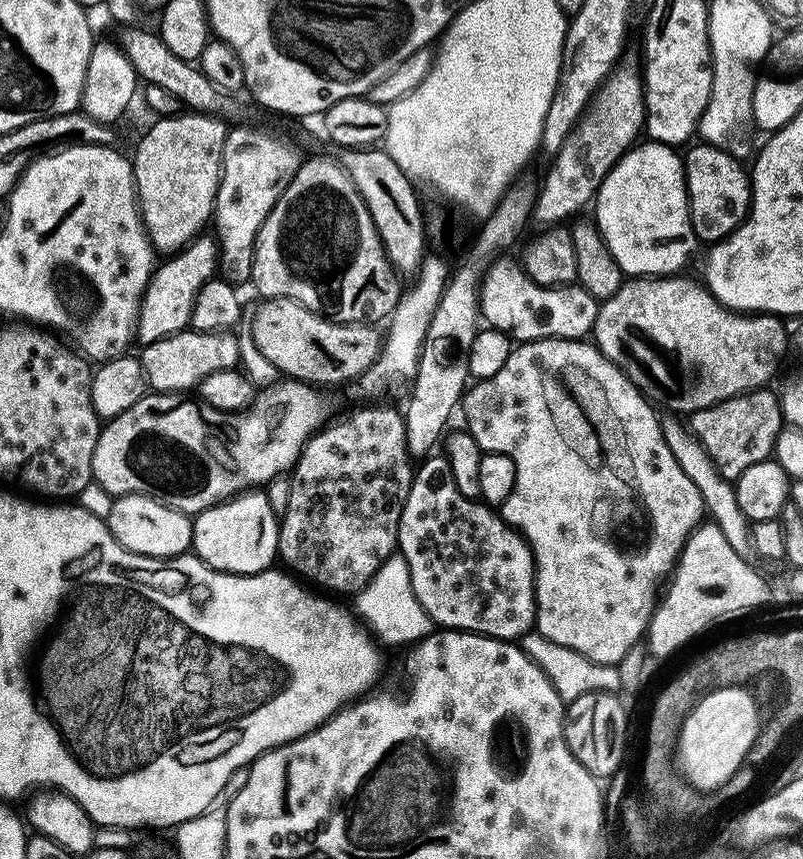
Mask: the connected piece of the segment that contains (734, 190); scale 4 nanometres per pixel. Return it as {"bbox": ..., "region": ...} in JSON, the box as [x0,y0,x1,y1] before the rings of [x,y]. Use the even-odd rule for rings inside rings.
{"bbox":[684,147,752,246],"region":[[[689,147],[688,154],[685,153],[684,190],[688,192],[686,202],[691,210],[692,229],[697,239],[714,246],[727,240],[748,219],[752,207],[751,175],[732,155],[716,147],[699,147]]]}

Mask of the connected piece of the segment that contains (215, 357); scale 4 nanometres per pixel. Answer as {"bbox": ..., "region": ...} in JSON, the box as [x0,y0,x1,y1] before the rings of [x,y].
{"bbox":[142,331,241,394],"region":[[[186,331],[174,334],[162,342],[154,342],[143,349],[142,359],[144,361],[144,373],[148,379],[149,389],[153,393],[175,392],[177,394],[188,394],[199,389],[203,380],[210,378],[210,374],[219,372],[234,372],[241,367],[239,335],[232,332],[194,332]]]}

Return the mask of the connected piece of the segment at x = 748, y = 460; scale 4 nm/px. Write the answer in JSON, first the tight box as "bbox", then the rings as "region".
{"bbox":[690,390,785,482],"region":[[[772,390],[759,392],[747,392],[745,396],[739,396],[733,400],[722,402],[710,410],[693,412],[690,416],[690,431],[693,436],[700,439],[701,446],[710,454],[710,458],[716,464],[716,469],[724,475],[724,479],[735,482],[750,470],[750,466],[758,466],[758,462],[766,462],[773,459],[776,451],[776,439],[785,431],[784,406],[779,395],[775,396]]]}

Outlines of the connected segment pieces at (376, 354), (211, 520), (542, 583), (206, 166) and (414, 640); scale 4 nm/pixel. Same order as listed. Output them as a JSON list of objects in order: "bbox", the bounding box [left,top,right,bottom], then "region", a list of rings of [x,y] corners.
[{"bbox":[254,299,382,389],"region":[[[265,299],[255,319],[254,342],[281,377],[321,389],[359,381],[382,355],[382,332],[371,324],[335,324],[293,300]]]},{"bbox":[192,490,280,576],"region":[[[252,490],[195,517],[192,525],[192,548],[195,555],[214,570],[231,576],[257,576],[259,572],[269,571],[275,565],[272,563],[277,563],[280,554],[280,520],[268,503],[267,495],[263,491]]]},{"bbox":[462,340,706,668],"region":[[[539,340],[533,344],[520,344],[510,354],[506,366],[502,366],[502,370],[494,374],[494,378],[473,383],[462,401],[462,416],[464,412],[468,419],[466,431],[476,439],[481,452],[506,454],[506,458],[510,458],[514,466],[518,466],[518,486],[514,486],[514,494],[510,494],[510,498],[504,503],[502,519],[528,541],[536,559],[535,631],[550,642],[568,647],[602,667],[615,668],[623,665],[633,655],[635,648],[632,647],[639,640],[641,643],[645,639],[652,614],[658,607],[658,593],[662,585],[675,572],[688,539],[706,520],[704,499],[698,486],[694,486],[694,482],[686,478],[686,470],[678,466],[678,458],[674,458],[670,446],[666,446],[660,425],[661,417],[656,416],[655,410],[640,392],[643,391],[616,364],[610,363],[595,343],[583,340]]]},{"bbox":[134,111,230,254],"region":[[[194,111],[160,118],[155,122],[157,124],[141,138],[134,155],[136,196],[140,199],[140,214],[144,218],[144,229],[152,240],[152,247],[160,254],[175,254],[188,247],[197,236],[205,235],[207,228],[204,227],[213,223],[220,177],[224,174],[223,151],[230,128],[219,116]]]},{"bbox":[354,554,434,646],"region":[[[399,554],[391,556],[374,574],[374,578],[355,597],[354,612],[370,629],[371,635],[381,645],[408,644],[415,646],[421,640],[433,635],[434,625],[430,614],[422,610],[422,602],[418,602],[418,594],[414,594],[414,582],[410,578],[410,566],[406,558]]]}]

